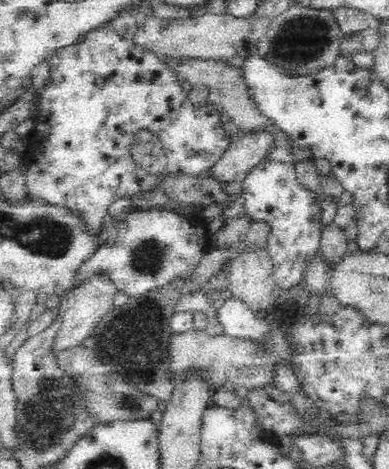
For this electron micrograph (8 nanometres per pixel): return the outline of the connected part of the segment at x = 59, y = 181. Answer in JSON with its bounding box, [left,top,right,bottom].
[25,23,232,227]

